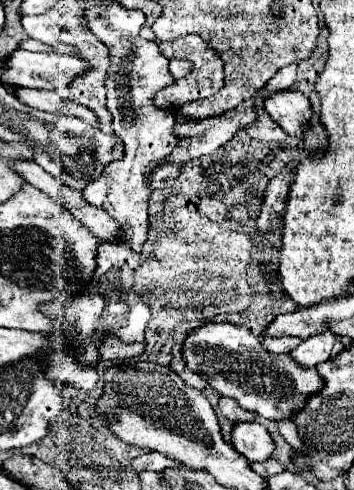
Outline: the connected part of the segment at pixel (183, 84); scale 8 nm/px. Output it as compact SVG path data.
M189 34L185 38L179 38L179 40L173 40L173 42L159 42L159 48L165 56L169 58L187 58L193 62L193 70L189 72L189 76L173 82L169 88L163 88L161 92L157 92L157 96L153 98L155 106L161 108L161 110L169 110L169 112L177 112L183 104L189 104L189 102L195 102L199 98L207 98L207 96L213 96L221 86L223 86L223 60L217 56L217 52L213 52L211 44L205 42L201 36L195 36L195 34Z

